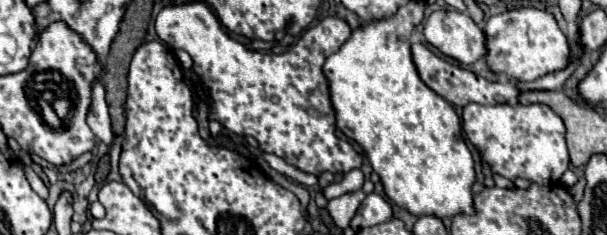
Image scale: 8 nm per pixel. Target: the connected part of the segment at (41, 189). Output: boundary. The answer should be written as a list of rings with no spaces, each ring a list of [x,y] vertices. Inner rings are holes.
[[[23,166],[26,178],[31,185],[32,189],[44,200],[49,196],[48,188],[40,179],[40,177],[29,166]]]

